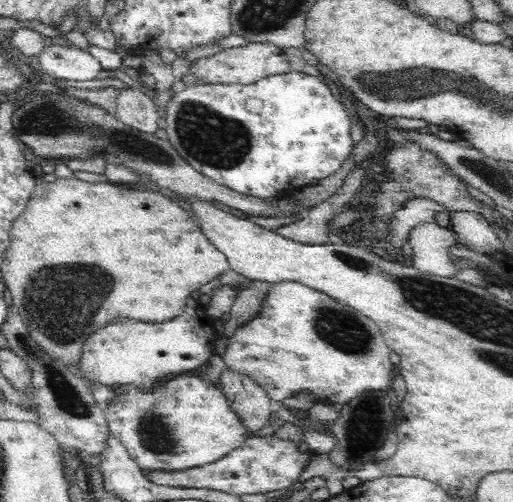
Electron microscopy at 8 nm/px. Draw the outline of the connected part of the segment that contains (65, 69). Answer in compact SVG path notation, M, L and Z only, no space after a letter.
M47 42L35 57L42 71L60 80L88 81L102 71L98 60L79 48L71 49Z

